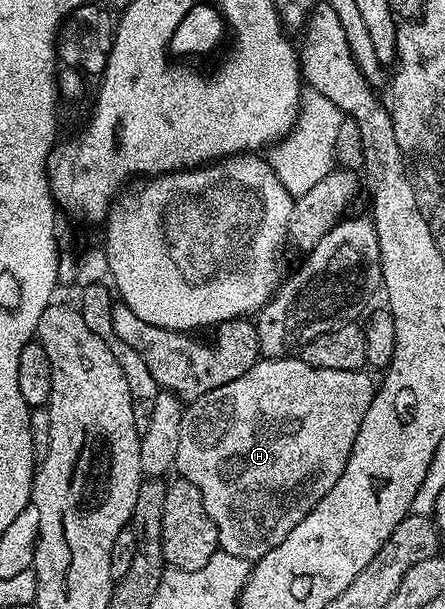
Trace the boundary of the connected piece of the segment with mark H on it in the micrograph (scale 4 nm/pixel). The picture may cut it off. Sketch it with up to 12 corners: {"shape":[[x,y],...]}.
{"shape":[[261,358],[184,407],[175,474],[260,559],[334,489],[367,370]]}

